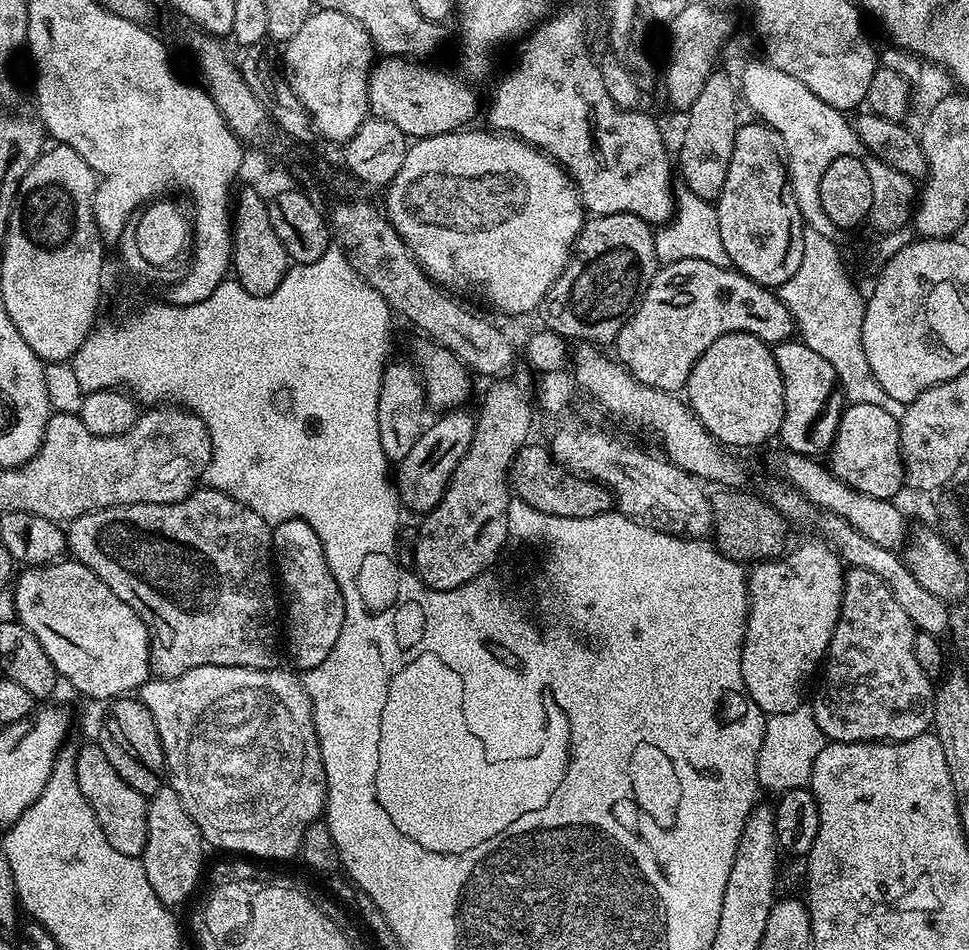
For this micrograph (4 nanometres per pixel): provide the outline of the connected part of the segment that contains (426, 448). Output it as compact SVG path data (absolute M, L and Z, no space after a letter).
M448 410L437 415L440 417L433 424L431 421L421 431L418 442L410 446L410 454L406 454L406 458L402 458L395 465L396 494L407 511L409 508L412 512L427 514L434 510L434 506L438 506L438 502L442 502L442 494L450 482L452 471L456 469L458 462L462 462L474 438L476 417L471 411L464 411L468 410Z

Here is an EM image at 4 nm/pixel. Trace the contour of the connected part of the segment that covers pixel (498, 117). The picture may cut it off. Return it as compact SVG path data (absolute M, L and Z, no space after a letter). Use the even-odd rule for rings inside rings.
M568 8L557 16L550 16L523 37L524 45L520 48L516 68L510 69L497 82L492 101L488 104L487 127L501 134L516 136L551 156L575 184L585 213L605 216L633 212L650 226L667 224L676 210L672 184L674 160L668 157L669 145L661 125L656 125L641 110L628 111L618 107L610 94L606 94L599 63L595 59L592 61L588 44L584 41L588 36L588 24L584 21L582 9Z

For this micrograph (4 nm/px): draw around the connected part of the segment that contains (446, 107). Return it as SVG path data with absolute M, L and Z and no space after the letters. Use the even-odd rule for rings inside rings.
M402 56L375 61L368 77L368 107L373 117L392 122L408 138L437 136L463 129L476 116L476 96L460 80L451 80L428 62Z

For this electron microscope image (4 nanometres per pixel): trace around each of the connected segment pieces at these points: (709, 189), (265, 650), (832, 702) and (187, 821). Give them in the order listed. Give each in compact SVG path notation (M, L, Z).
M714 70L706 78L698 98L686 109L688 121L686 134L678 145L678 176L683 187L692 191L698 198L715 202L720 199L720 191L726 182L726 170L730 170L730 154L734 154L734 138L738 127L738 84L721 70Z
M197 487L188 497L169 504L123 504L117 508L103 508L97 512L87 512L78 518L67 521L66 548L79 562L98 574L130 610L134 610L142 618L150 633L151 671L161 680L175 678L186 674L186 670L194 670L198 666L238 666L239 668L275 669L276 655L282 652L282 608L276 605L278 596L278 580L274 575L274 557L272 554L272 528L250 506L222 494L216 488Z
M861 568L845 571L840 617L822 664L824 685L810 700L812 713L825 738L837 744L875 744L918 738L932 728L936 689L933 677L918 666L918 657L914 654L917 631L906 610L898 606L898 598L894 598L888 584L882 582L878 574Z
M165 786L148 800L146 814L146 846L144 847L143 862L146 878L154 894L166 907L175 909L196 888L200 880L200 871L204 868L204 848L206 841L200 835L200 828L190 818L186 806L182 806L182 798L171 786Z

